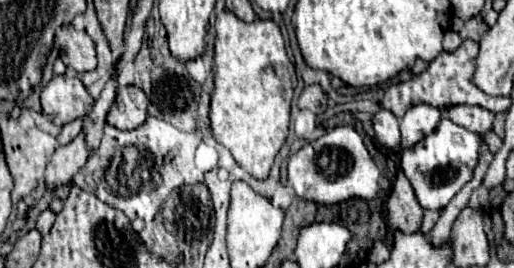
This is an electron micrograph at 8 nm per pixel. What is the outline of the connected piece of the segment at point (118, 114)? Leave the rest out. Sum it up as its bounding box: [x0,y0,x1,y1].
[107,85,149,129]

